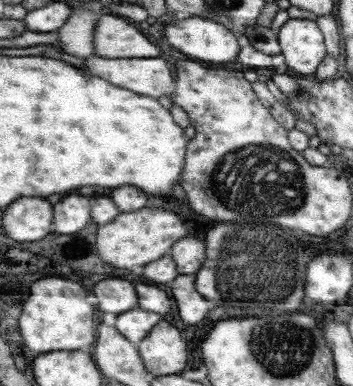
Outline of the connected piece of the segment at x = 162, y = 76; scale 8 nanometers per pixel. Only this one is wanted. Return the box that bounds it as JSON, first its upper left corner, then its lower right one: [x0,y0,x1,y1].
[84,55,175,99]

